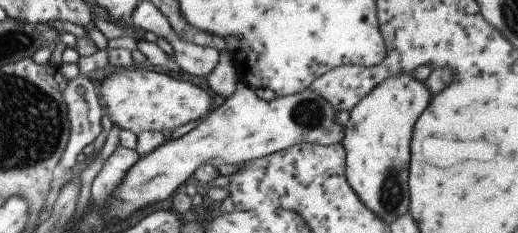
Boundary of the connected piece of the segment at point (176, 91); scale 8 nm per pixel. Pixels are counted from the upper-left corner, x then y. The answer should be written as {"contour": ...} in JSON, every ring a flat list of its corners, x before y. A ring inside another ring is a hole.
{"contour":[[142,68,111,73,101,82,98,97,111,123,136,136,141,131,169,134,176,127,187,125,191,121,203,121,213,111,211,105,215,103,213,96,203,87,167,75,164,71,155,73]]}

